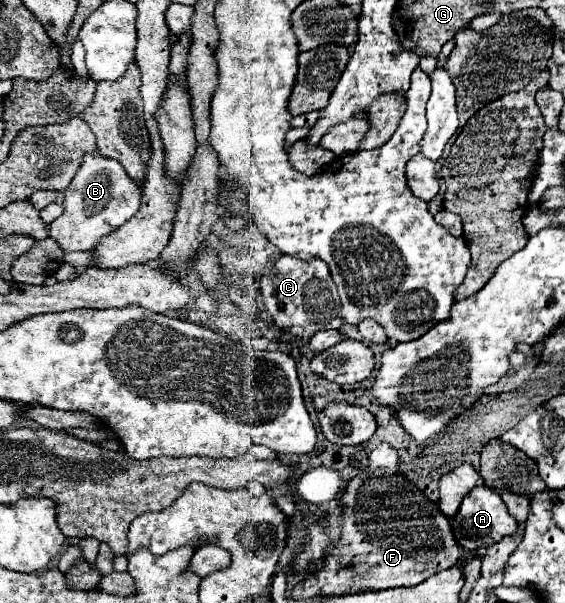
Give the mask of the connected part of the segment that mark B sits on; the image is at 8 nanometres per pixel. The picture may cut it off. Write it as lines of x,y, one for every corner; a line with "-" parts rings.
85,154
77,176
67,186
65,210
49,224
49,236
65,250
93,250
103,236
123,226
141,208
141,186
125,174
125,168
101,154

